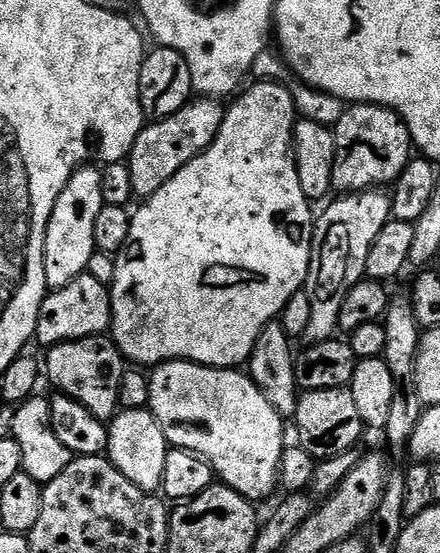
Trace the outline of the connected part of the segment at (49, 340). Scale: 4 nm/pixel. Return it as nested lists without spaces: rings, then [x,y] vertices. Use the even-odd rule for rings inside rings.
[[[84,272],[76,279],[72,279],[68,287],[47,292],[40,307],[40,315],[36,319],[34,335],[37,344],[42,344],[42,347],[59,345],[65,341],[75,341],[85,337],[100,337],[109,330],[113,317],[108,286],[97,279],[92,279],[90,273]]]

